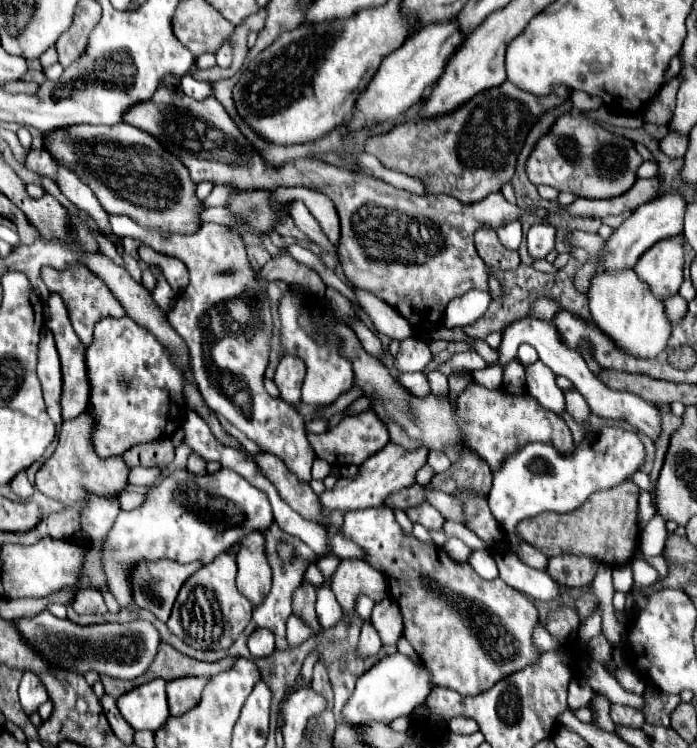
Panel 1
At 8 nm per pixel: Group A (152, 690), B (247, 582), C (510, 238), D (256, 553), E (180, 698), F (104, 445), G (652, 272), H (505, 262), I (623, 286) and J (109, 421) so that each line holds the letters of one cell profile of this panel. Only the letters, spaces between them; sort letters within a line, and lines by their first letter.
A
B D
C
E
F J
G
H
I

